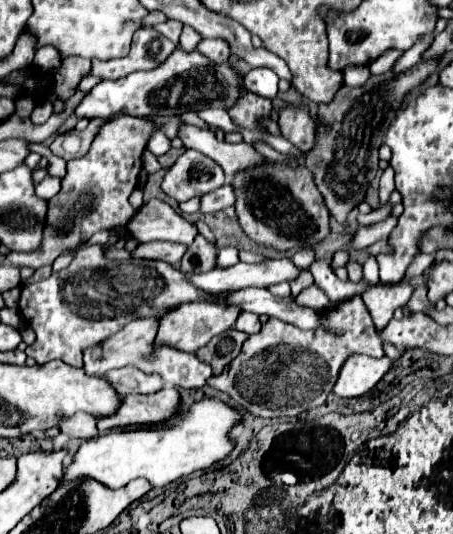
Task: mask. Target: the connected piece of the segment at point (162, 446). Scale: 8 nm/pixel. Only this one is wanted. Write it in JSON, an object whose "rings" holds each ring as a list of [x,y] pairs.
{"rings":[[[205,398],[189,412],[183,412],[165,422],[161,428],[109,432],[105,436],[91,438],[79,446],[73,462],[59,480],[59,486],[77,478],[91,478],[107,488],[121,488],[131,480],[145,478],[153,488],[163,488],[183,476],[223,460],[233,450],[227,432],[237,420],[239,414],[231,406],[217,398]]]}

